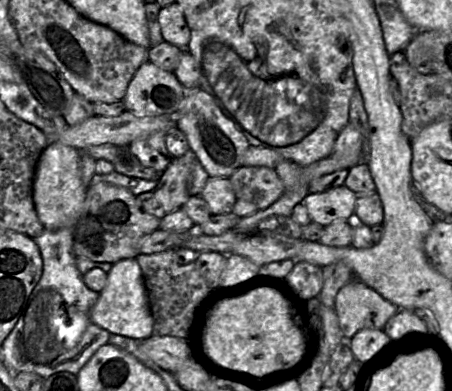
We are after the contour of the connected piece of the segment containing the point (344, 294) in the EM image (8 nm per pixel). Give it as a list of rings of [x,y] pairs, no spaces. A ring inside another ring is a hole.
[[[353,278],[339,290],[334,310],[344,340],[349,341],[363,329],[383,330],[399,308],[363,282]]]

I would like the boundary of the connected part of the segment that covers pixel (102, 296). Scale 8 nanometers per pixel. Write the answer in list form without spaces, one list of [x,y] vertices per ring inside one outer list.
[[[135,258],[123,259],[113,264],[107,273],[107,282],[99,293],[90,318],[93,323],[110,334],[145,340],[152,335],[153,317],[141,268]]]

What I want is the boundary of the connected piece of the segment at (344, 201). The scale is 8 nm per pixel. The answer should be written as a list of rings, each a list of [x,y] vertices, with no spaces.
[[[344,184],[320,193],[308,193],[302,203],[311,221],[326,227],[335,221],[354,221],[357,198]]]

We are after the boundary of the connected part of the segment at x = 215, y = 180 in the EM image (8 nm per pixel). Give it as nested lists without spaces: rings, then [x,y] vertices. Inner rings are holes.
[[[209,177],[200,196],[207,202],[213,215],[231,213],[237,200],[229,177]]]

